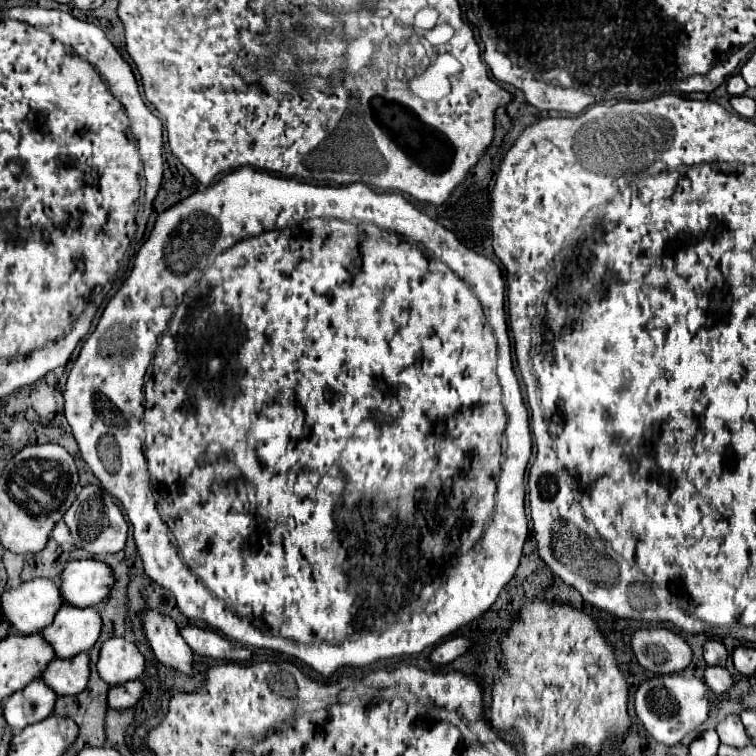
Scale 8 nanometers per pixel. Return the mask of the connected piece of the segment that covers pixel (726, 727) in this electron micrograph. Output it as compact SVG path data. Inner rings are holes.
M729 715L717 725L717 733L721 737L721 743L731 747L743 747L749 743L749 735L739 719L739 715Z

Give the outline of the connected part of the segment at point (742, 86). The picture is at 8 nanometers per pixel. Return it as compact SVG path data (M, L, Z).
M733 75L727 81L727 91L729 91L729 95L743 95L747 91L747 83L743 81L741 75Z

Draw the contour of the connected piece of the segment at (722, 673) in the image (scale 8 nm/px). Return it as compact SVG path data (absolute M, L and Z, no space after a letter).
M707 667L705 669L705 683L711 691L723 695L735 685L735 677L725 667Z

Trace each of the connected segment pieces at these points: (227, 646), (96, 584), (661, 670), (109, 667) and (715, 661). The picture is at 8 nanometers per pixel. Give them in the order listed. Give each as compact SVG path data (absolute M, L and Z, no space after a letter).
M183 627L181 635L197 655L205 655L213 659L227 659L227 661L237 661L237 663L251 659L251 651L247 647L235 645L215 631L207 631L199 627Z
M95 559L71 561L61 575L61 595L75 607L97 607L109 597L113 585L111 565Z
M665 627L635 631L631 637L631 647L641 667L659 675L679 673L687 669L693 659L693 649L689 643Z
M123 637L107 639L101 645L97 671L109 685L121 685L139 679L145 669L145 657L139 647Z
M707 641L705 645L703 645L703 657L705 657L705 661L707 661L707 665L725 665L725 661L727 661L727 649L725 649L725 645L721 643L721 641Z

